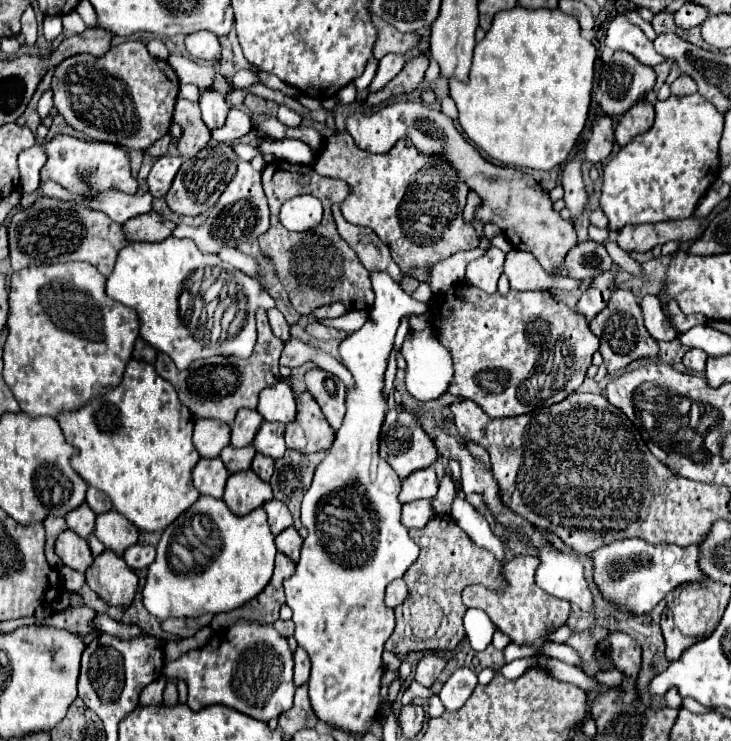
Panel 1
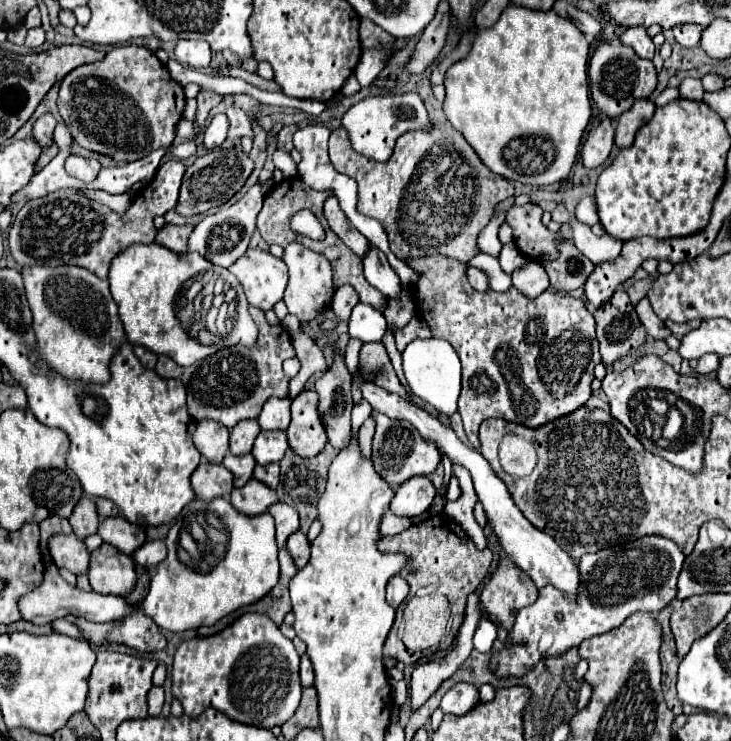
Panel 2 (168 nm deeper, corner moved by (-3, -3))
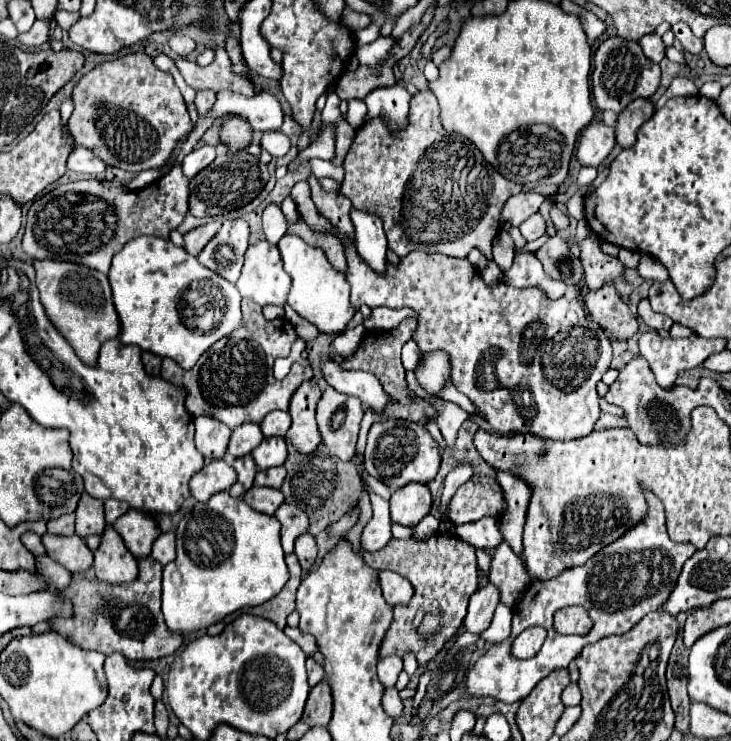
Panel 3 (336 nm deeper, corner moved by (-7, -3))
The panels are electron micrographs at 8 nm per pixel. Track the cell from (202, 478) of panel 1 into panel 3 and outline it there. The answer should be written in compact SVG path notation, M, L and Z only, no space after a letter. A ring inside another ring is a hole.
M213 459L195 477L191 477L189 481L191 497L195 501L205 503L211 495L219 491L227 491L235 483L235 479L237 479L237 473L227 461Z

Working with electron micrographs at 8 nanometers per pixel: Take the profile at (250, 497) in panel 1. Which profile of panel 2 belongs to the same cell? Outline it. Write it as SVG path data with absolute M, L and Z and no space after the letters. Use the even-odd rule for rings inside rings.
M249 479L243 487L231 491L231 505L243 515L265 513L273 503L277 503L275 489L257 479Z

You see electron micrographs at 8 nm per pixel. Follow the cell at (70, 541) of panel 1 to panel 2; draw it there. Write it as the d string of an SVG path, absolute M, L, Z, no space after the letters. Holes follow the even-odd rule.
M55 535L49 541L49 555L57 567L63 567L75 575L89 571L89 551L75 535Z

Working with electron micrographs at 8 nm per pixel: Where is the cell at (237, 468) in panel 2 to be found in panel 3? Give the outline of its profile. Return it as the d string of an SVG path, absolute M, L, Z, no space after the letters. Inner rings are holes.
M247 455L247 457L235 459L233 467L237 471L237 481L231 485L229 493L233 497L241 497L241 495L245 495L253 487L253 479L255 479L255 473L257 473L257 465L251 459L251 455Z

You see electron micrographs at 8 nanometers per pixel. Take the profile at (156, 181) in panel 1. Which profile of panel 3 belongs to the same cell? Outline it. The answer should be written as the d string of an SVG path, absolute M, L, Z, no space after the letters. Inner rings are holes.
M173 167L165 177L151 183L139 191L127 191L119 181L75 181L65 183L43 195L35 201L27 215L27 229L23 237L23 249L33 259L59 259L59 261L73 261L107 273L111 267L113 255L133 237L153 235L161 239L169 239L171 231L177 229L189 211L189 179L183 177L181 167Z

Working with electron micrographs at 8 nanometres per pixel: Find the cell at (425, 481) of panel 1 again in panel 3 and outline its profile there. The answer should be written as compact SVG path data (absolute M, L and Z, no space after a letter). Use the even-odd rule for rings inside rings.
M409 483L391 495L393 523L415 527L431 509L431 493L427 485Z

